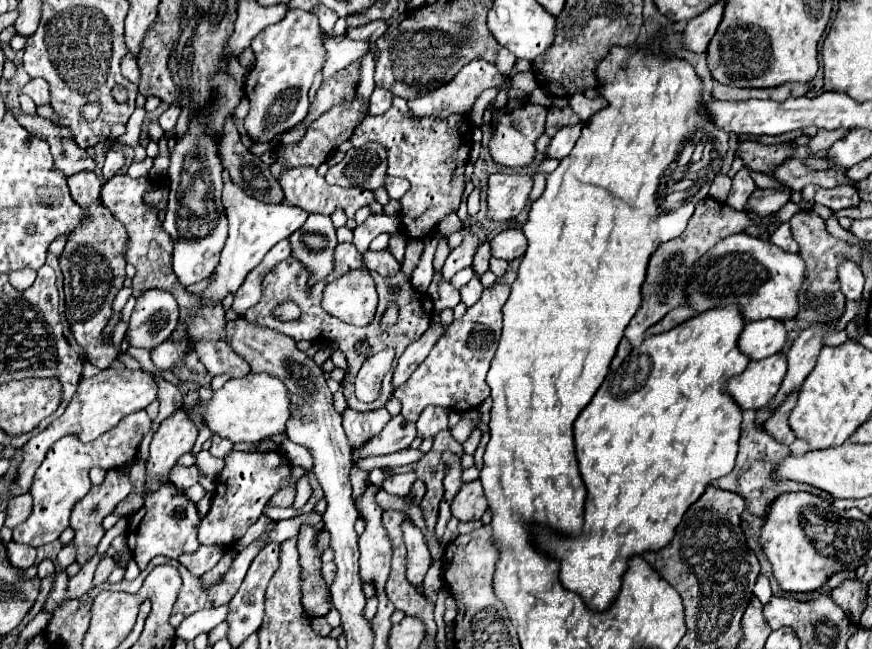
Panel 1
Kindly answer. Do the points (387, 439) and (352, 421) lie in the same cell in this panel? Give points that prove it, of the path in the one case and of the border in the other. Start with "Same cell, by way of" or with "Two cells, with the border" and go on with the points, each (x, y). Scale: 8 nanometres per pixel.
Two cells, with the border (353, 449), (359, 450), (363, 448), (371, 439), (378, 436), (393, 416)

